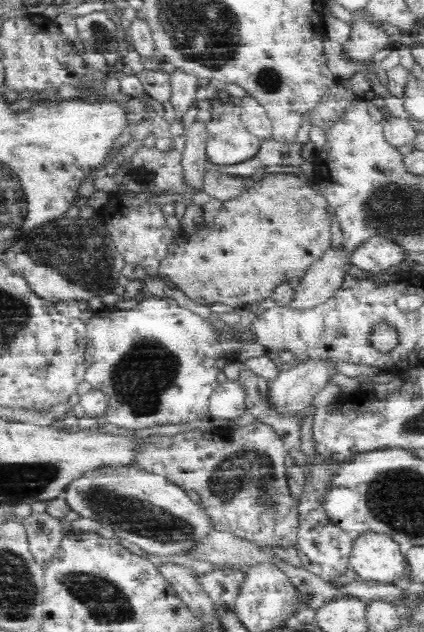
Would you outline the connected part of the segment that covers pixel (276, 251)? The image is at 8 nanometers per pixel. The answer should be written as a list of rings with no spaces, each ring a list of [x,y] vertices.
[[[290,169],[269,170],[262,181],[254,183],[238,199],[225,201],[222,204],[222,210],[220,210],[220,214],[218,214],[213,227],[210,227],[208,230],[199,231],[194,235],[187,235],[182,232],[182,242],[178,242],[178,244],[172,243],[167,248],[167,255],[161,262],[158,275],[164,280],[172,281],[176,285],[181,297],[189,297],[197,304],[211,305],[214,302],[221,302],[232,308],[236,307],[251,311],[255,309],[255,305],[258,302],[264,300],[264,298],[270,298],[274,289],[278,286],[288,283],[290,280],[301,280],[310,269],[310,266],[312,266],[312,262],[316,262],[316,260],[320,260],[324,256],[324,252],[331,248],[330,224],[336,224],[333,213],[331,213],[327,201],[312,180],[300,172]]]

